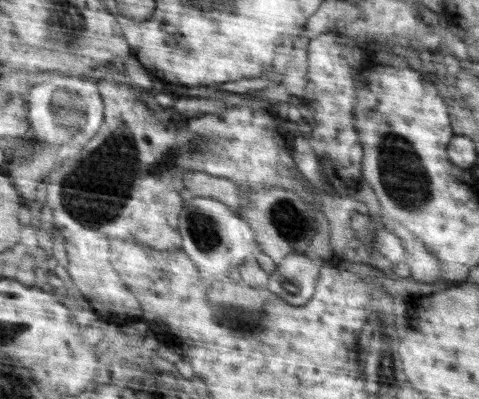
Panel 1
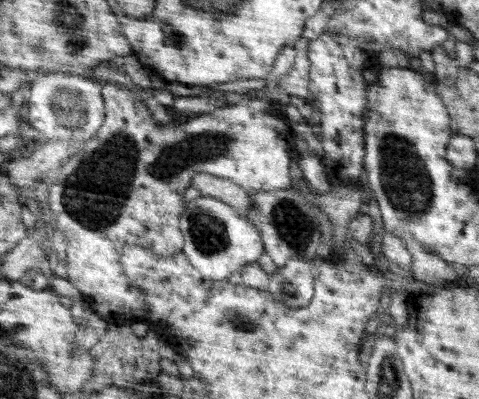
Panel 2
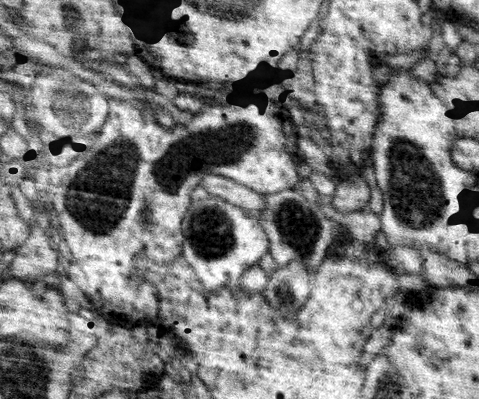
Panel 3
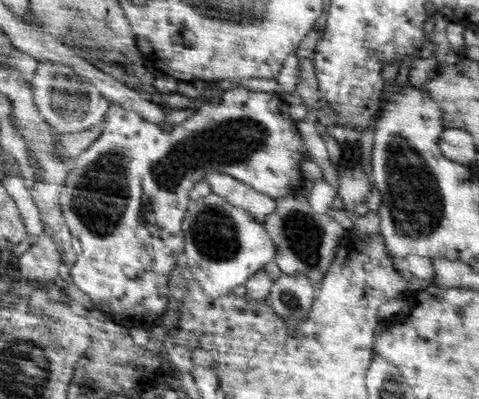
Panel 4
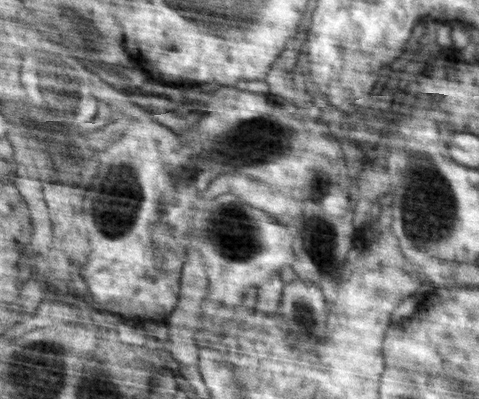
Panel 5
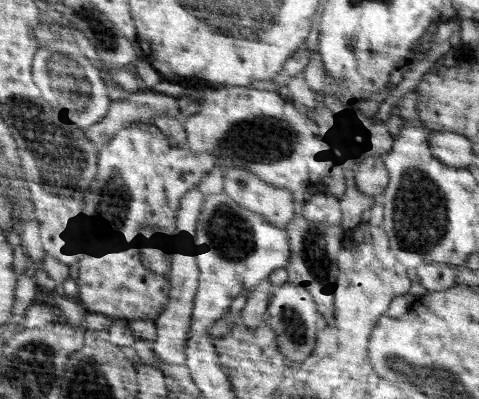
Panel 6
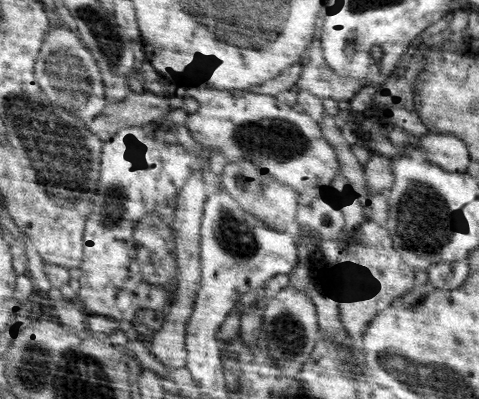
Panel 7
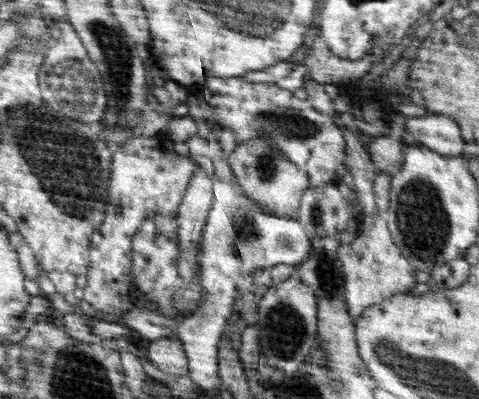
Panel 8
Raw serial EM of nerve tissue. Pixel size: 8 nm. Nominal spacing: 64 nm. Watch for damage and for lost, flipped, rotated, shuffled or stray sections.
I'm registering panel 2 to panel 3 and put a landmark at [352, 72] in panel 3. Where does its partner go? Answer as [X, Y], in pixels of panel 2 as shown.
[352, 71]

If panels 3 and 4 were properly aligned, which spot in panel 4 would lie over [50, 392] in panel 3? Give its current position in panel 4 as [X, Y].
[46, 392]

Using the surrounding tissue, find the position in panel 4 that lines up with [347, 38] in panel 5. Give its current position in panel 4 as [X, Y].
[360, 37]

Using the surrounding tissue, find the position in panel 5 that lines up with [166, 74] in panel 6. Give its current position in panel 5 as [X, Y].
[155, 74]

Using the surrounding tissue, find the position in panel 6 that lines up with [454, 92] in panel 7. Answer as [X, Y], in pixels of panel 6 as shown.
[452, 92]

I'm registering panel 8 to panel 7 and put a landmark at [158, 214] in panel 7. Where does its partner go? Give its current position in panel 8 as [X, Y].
[157, 222]

